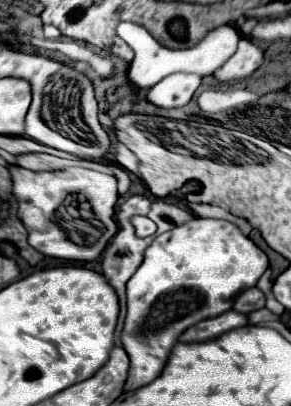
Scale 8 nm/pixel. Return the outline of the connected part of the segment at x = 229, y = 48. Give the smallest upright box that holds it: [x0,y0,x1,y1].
[116,22,240,89]

